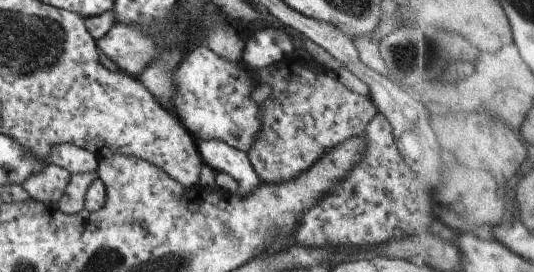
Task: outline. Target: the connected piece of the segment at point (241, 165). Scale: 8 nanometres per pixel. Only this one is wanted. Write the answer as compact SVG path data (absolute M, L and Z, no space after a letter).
M215 138L195 139L198 152L205 165L216 172L228 173L239 184L238 194L248 194L260 183L259 176L244 151Z

